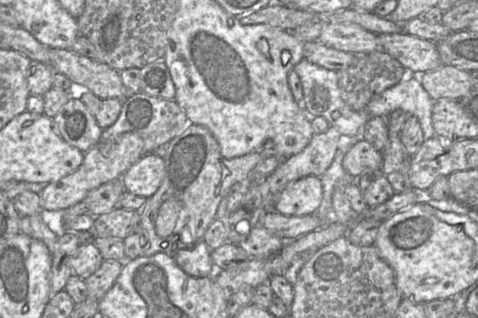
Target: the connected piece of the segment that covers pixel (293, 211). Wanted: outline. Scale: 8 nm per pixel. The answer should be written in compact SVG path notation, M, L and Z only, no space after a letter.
M306 176L289 183L280 193L275 211L286 216L306 216L317 212L323 198L320 177Z

